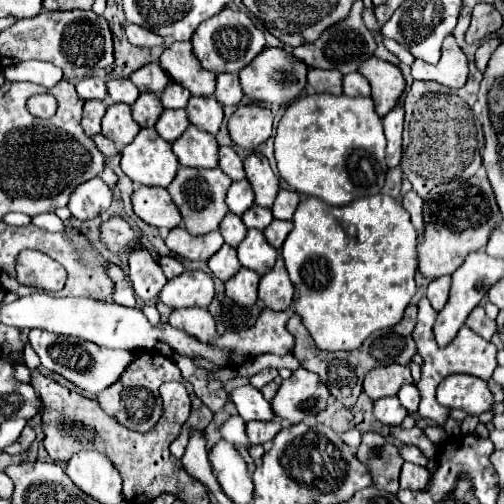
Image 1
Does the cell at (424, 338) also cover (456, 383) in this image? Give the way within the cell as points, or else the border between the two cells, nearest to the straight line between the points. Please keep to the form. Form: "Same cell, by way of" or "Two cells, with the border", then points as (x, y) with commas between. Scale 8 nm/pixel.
Two cells, with the border (450, 409), (440, 405), (436, 399), (437, 388), (447, 376), (451, 376), (451, 374), (470, 374), (487, 381)

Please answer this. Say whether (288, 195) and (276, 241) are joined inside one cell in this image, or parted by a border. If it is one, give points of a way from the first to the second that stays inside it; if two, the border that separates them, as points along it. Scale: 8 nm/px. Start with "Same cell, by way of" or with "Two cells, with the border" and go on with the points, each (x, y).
Two cells, with the border (274, 219), (292, 221)

